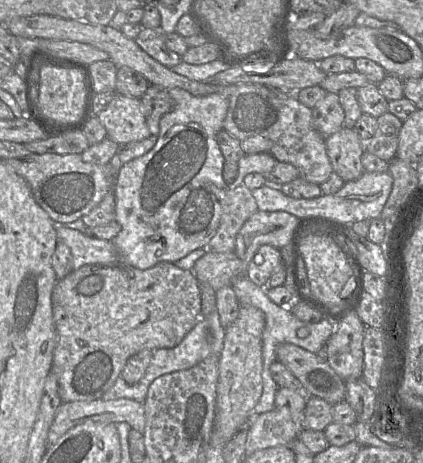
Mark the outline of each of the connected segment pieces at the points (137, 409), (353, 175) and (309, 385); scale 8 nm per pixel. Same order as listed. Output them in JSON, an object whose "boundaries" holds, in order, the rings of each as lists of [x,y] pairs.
{"boundaries":[[[[126,398],[62,402],[48,431],[48,445],[55,444],[73,427],[89,421],[114,424],[126,422],[132,429],[144,433],[145,405]]],[[[342,127],[327,137],[325,144],[333,172],[344,182],[356,180],[365,172],[361,163],[365,142],[353,128]]],[[[281,343],[276,348],[276,356],[300,381],[305,395],[321,398],[331,405],[345,400],[345,381],[330,367],[322,354],[314,354],[291,343]]]]}

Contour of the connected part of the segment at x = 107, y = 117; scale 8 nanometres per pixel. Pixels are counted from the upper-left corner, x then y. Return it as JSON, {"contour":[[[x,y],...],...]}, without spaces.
{"contour":[[[117,95],[104,110],[97,114],[97,118],[106,129],[108,138],[118,145],[141,141],[151,135],[140,99],[134,97]]]}

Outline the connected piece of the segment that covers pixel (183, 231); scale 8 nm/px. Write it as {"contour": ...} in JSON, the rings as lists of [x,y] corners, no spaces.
{"contour":[[[171,88],[167,92],[175,107],[161,117],[156,144],[143,156],[125,163],[119,169],[114,184],[115,221],[120,224],[121,230],[111,241],[121,261],[141,270],[159,262],[174,263],[203,248],[217,232],[222,213],[221,200],[227,191],[243,184],[249,173],[268,174],[278,162],[268,153],[244,155],[239,161],[237,177],[226,181],[223,177],[224,156],[216,135],[224,127],[228,100],[216,93],[194,96],[181,88]]]}

